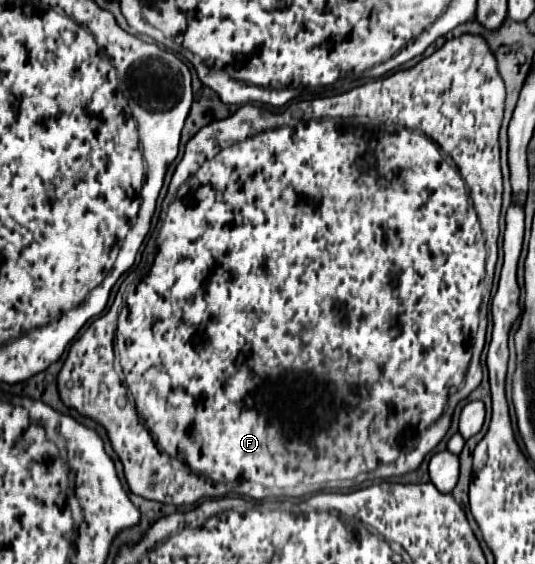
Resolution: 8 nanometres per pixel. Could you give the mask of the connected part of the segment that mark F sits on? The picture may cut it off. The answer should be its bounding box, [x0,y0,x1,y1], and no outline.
[57,34,505,506]

